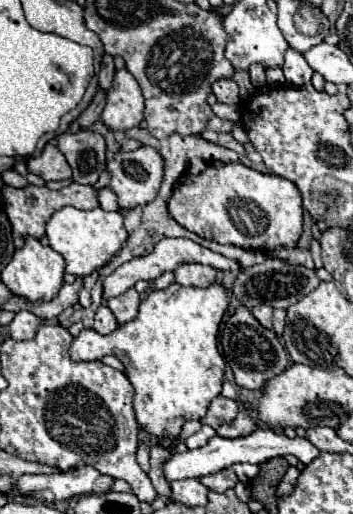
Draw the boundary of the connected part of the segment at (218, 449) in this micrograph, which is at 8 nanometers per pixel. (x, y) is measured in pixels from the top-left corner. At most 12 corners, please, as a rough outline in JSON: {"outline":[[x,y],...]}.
{"outline":[[276,429],[216,435],[202,449],[172,453],[168,481],[294,455],[306,465],[320,449]]}

